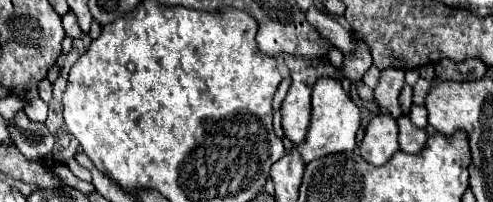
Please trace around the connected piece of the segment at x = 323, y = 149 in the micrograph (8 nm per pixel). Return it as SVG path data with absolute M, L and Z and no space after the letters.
M320 77L312 87L312 121L306 141L298 145L298 153L306 163L326 157L330 153L350 153L356 147L356 133L360 127L360 111L344 91L342 83L332 77Z

